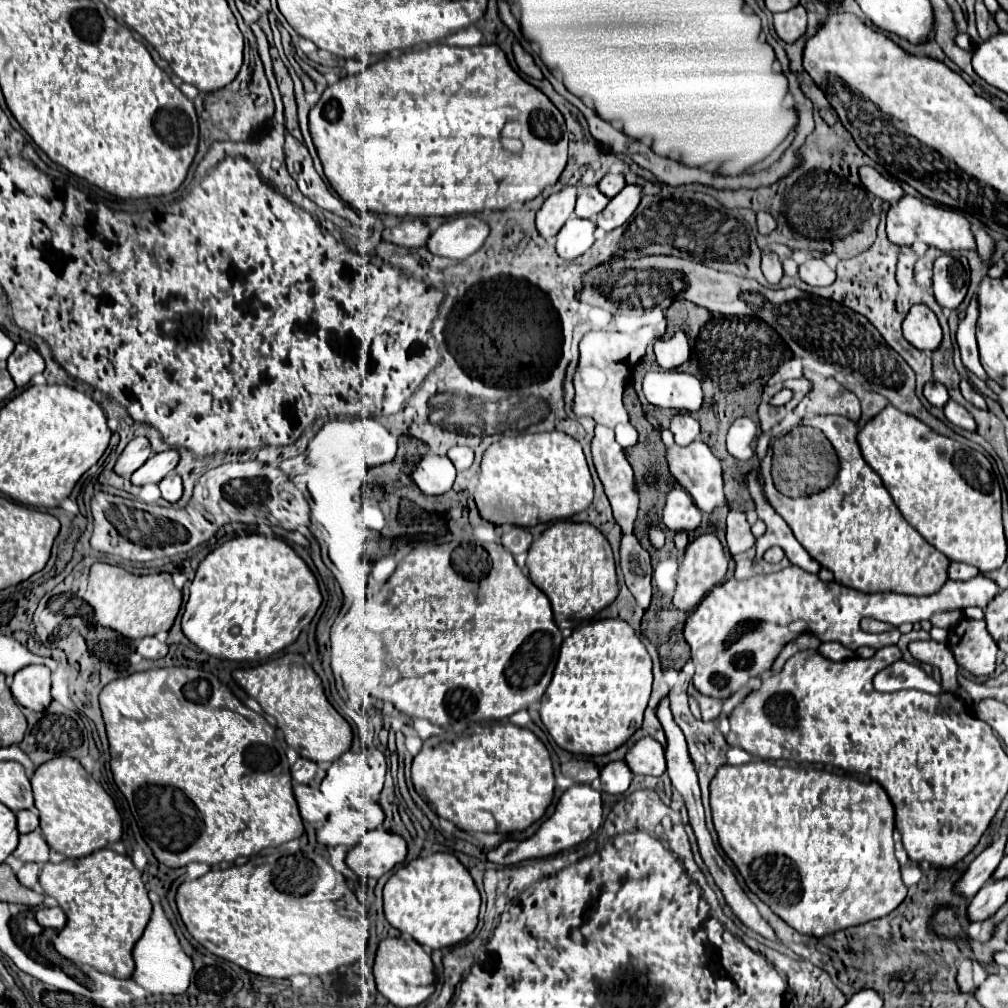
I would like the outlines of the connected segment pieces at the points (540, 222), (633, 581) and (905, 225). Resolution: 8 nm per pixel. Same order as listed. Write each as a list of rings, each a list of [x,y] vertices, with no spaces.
[[[564,187],[560,193],[550,195],[542,209],[536,213],[536,229],[544,239],[554,239],[562,225],[574,211],[576,203],[576,187]]]
[[[624,535],[620,545],[620,565],[626,579],[626,587],[634,595],[636,603],[646,611],[650,607],[652,599],[652,567],[650,567],[650,555],[640,545],[640,541],[634,535]]]
[[[904,195],[896,205],[890,207],[886,233],[888,239],[896,245],[912,245],[914,241],[922,241],[940,251],[976,249],[976,239],[970,231],[970,221],[960,211],[942,207],[938,203],[922,203],[922,199],[916,199],[912,195]]]

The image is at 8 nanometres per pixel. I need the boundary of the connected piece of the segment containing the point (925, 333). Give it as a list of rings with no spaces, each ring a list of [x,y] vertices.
[[[914,305],[904,319],[904,337],[922,351],[934,351],[942,341],[936,315],[926,305]]]

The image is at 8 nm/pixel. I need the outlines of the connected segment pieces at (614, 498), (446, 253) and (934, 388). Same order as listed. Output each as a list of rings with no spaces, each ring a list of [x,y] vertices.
[[[596,425],[596,435],[592,439],[592,459],[594,459],[594,467],[598,471],[598,477],[604,485],[604,491],[610,499],[612,511],[614,511],[614,519],[618,521],[618,525],[622,527],[624,533],[632,533],[634,531],[634,523],[636,523],[636,515],[638,515],[638,505],[640,505],[640,495],[638,495],[638,481],[634,477],[634,471],[626,459],[624,449],[616,443],[614,439],[614,431],[604,427],[604,425]]]
[[[460,215],[442,223],[428,239],[430,253],[448,259],[466,259],[476,253],[490,233],[488,223],[474,215]]]
[[[928,381],[928,383],[924,385],[924,397],[926,397],[928,403],[934,405],[934,407],[944,407],[944,403],[950,399],[946,387],[944,387],[942,383],[938,383],[938,381]]]

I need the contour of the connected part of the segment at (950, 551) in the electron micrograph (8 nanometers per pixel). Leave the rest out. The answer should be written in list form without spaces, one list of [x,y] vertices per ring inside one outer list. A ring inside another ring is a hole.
[[[886,405],[858,433],[864,461],[880,475],[904,519],[950,561],[974,565],[980,573],[1002,567],[1006,537],[1000,517],[1000,487],[992,463],[978,451],[934,433],[912,415]]]

